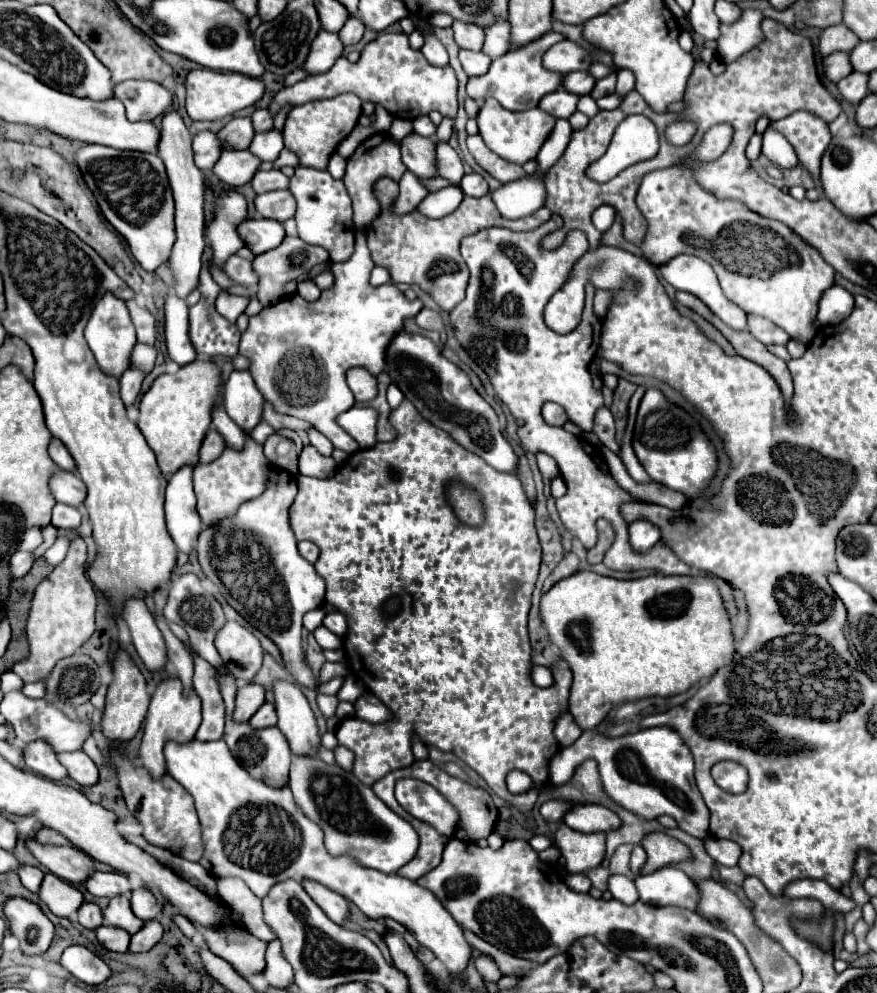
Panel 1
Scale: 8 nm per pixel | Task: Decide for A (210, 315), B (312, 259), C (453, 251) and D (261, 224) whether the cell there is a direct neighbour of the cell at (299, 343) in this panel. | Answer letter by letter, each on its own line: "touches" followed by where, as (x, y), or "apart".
A: touches (238, 343)
B: touches (276, 303)
C: touches (368, 248)
D: apart

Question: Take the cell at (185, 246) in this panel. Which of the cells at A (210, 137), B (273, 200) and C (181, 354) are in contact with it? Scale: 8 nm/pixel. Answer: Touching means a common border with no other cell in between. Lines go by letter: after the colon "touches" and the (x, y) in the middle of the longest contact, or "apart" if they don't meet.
A: touches (193, 156)
B: apart
C: touches (177, 296)

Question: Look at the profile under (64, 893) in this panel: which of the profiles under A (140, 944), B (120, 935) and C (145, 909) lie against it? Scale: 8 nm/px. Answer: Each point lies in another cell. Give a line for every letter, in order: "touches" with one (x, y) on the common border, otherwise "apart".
A: apart
B: apart
C: apart

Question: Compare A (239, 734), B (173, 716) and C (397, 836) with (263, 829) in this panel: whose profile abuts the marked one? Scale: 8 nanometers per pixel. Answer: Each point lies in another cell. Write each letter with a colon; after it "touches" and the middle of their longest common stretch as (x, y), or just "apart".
A: touches (247, 769)
B: touches (164, 753)
C: touches (324, 841)

